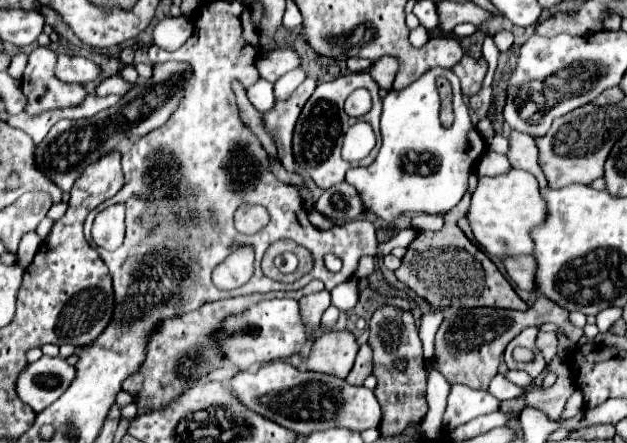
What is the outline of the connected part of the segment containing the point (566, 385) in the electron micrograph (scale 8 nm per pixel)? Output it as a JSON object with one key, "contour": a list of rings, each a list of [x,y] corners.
{"contour":[[[559,356],[551,358],[549,370],[557,376],[557,382],[549,390],[539,390],[537,388],[537,390],[533,390],[529,394],[523,394],[519,398],[501,402],[501,410],[521,414],[525,406],[533,406],[533,408],[539,408],[541,412],[545,412],[549,420],[557,420],[561,416],[563,408],[565,408],[567,398],[575,392],[575,380],[573,380],[573,374],[571,374],[569,366]]]}

